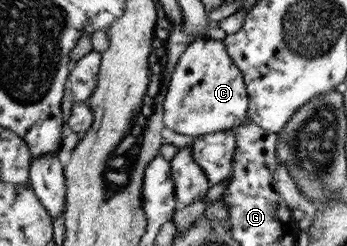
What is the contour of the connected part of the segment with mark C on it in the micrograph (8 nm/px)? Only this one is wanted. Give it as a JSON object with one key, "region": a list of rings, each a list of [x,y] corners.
{"region":[[[198,38],[178,59],[177,67],[167,89],[165,100],[165,127],[193,139],[225,130],[236,129],[245,119],[250,105],[245,78],[237,63],[225,51],[221,40]]]}

